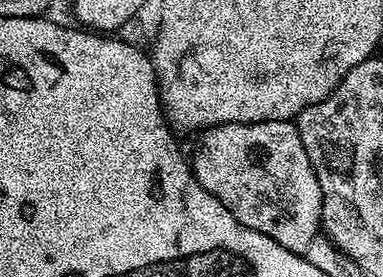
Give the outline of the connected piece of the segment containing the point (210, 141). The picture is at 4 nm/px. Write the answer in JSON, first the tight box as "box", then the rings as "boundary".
{"box":[190,123,322,254],"boundary":[[[295,123],[216,124],[203,129],[201,136],[201,152],[190,160],[197,182],[242,226],[274,238],[286,250],[304,254],[322,228],[322,190]]]}

